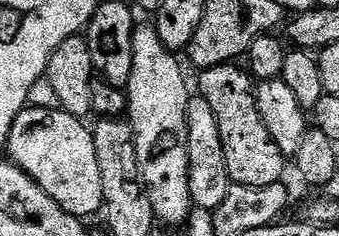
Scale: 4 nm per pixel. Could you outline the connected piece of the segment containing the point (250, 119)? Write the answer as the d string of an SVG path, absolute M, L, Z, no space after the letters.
M238 63L208 67L197 76L197 92L208 99L220 127L220 140L224 142L224 163L228 163L231 182L250 188L264 188L281 182L286 165L288 169L288 159L282 154L280 147L272 143L272 135L268 135L264 119L260 119L260 111L254 98L254 78Z

